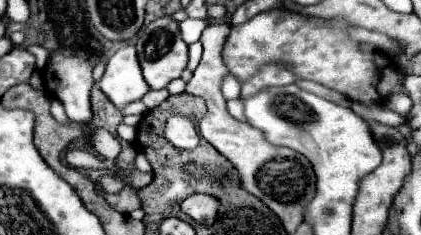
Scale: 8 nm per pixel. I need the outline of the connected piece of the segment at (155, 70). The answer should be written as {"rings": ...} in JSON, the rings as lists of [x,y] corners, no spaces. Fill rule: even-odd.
{"rings":[[[167,16],[153,20],[145,30],[141,30],[135,46],[137,46],[137,56],[139,56],[141,70],[143,70],[143,78],[149,84],[149,88],[153,88],[153,90],[165,88],[173,78],[179,78],[181,72],[185,70],[187,44],[181,38],[177,22]]]}

